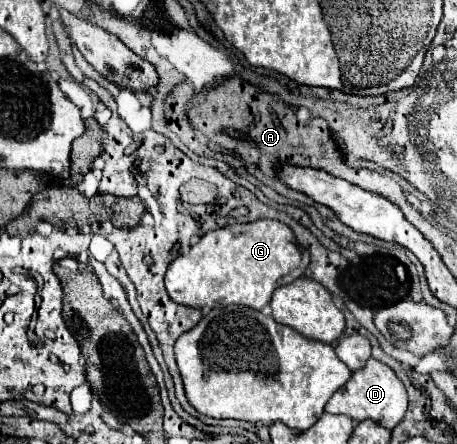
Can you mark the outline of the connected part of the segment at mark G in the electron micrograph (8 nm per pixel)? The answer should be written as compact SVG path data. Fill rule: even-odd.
M255 220L249 224L231 224L207 232L191 246L187 254L175 258L165 276L165 288L171 300L193 308L215 308L239 304L263 310L273 292L303 276L311 254L297 244L293 230L279 220Z

